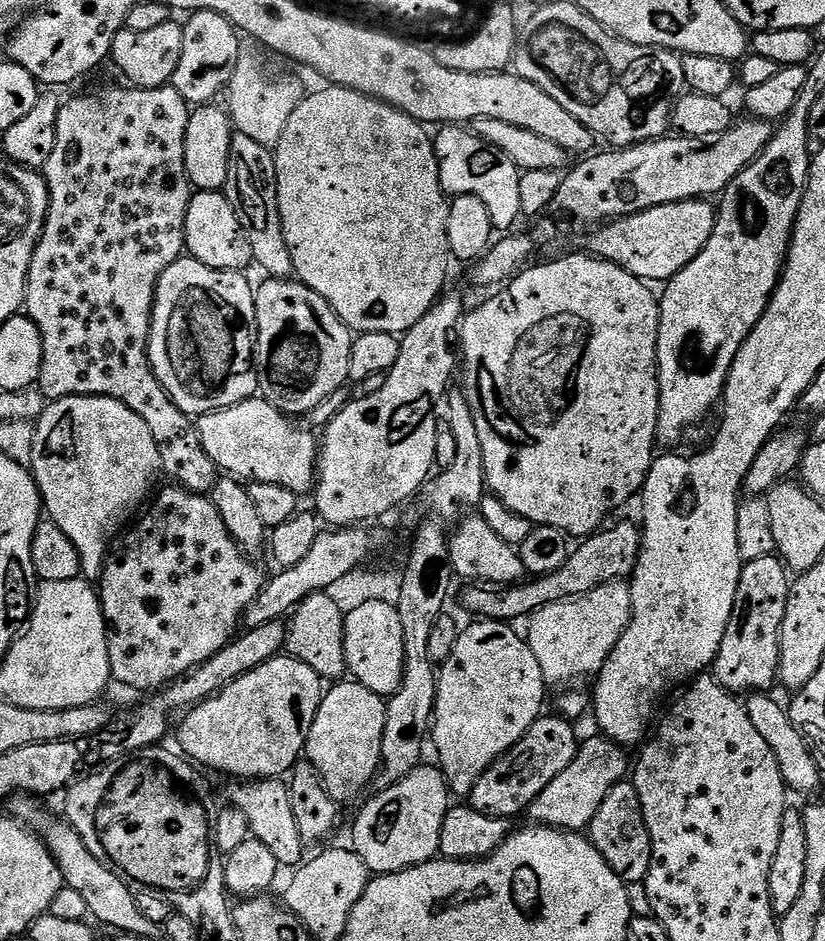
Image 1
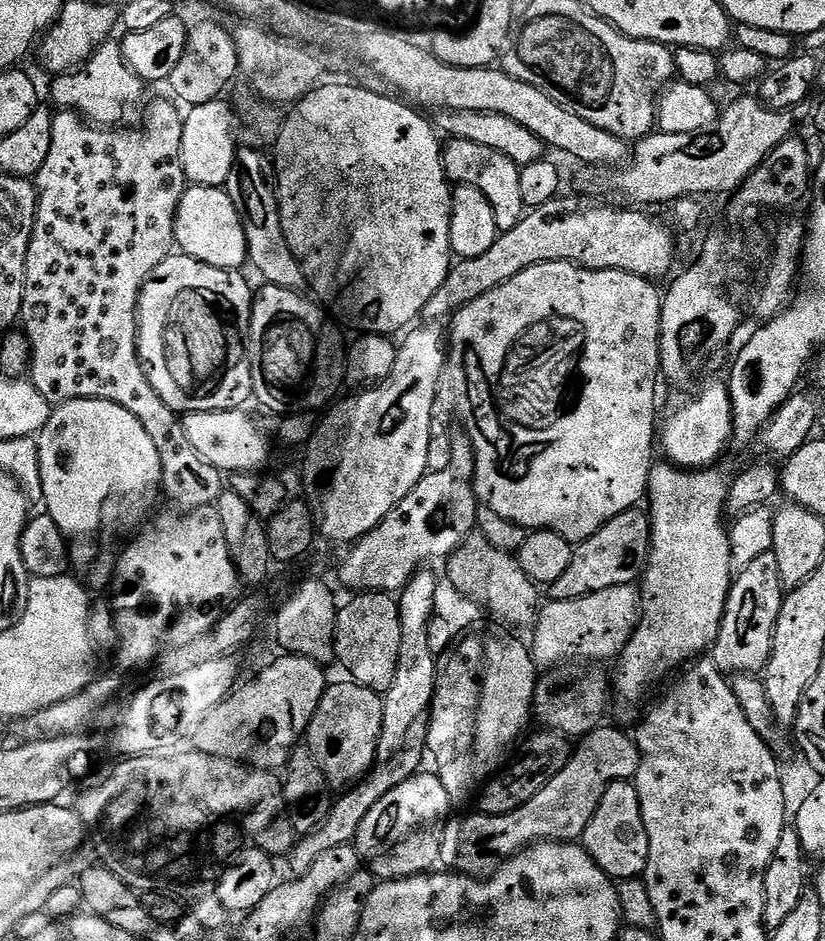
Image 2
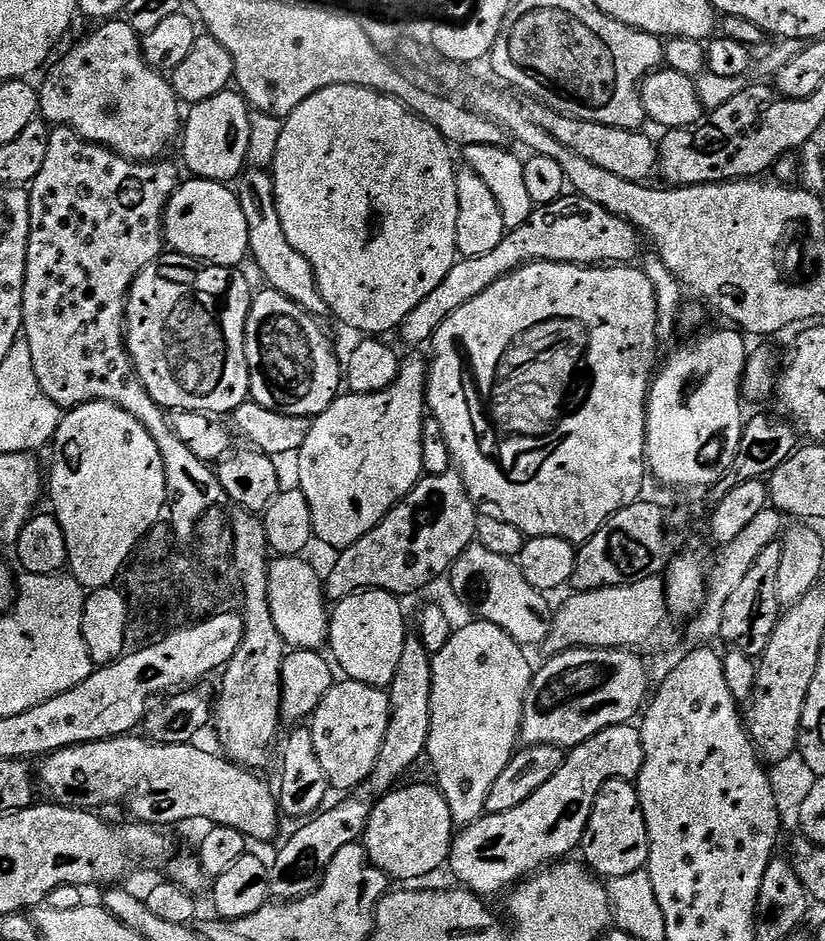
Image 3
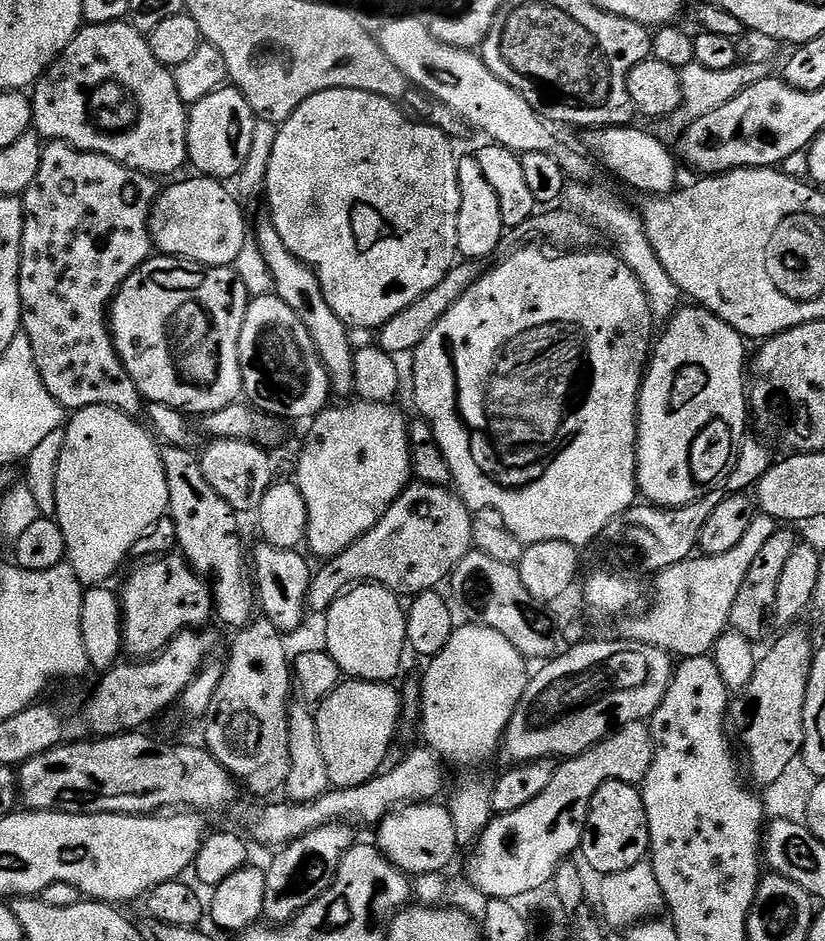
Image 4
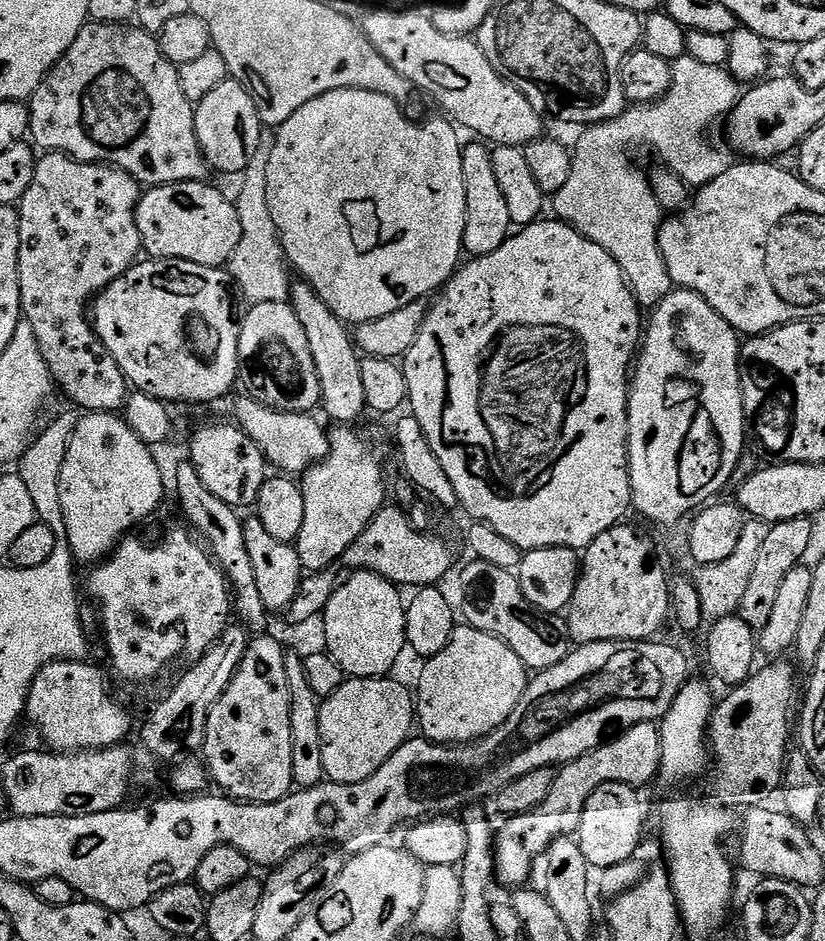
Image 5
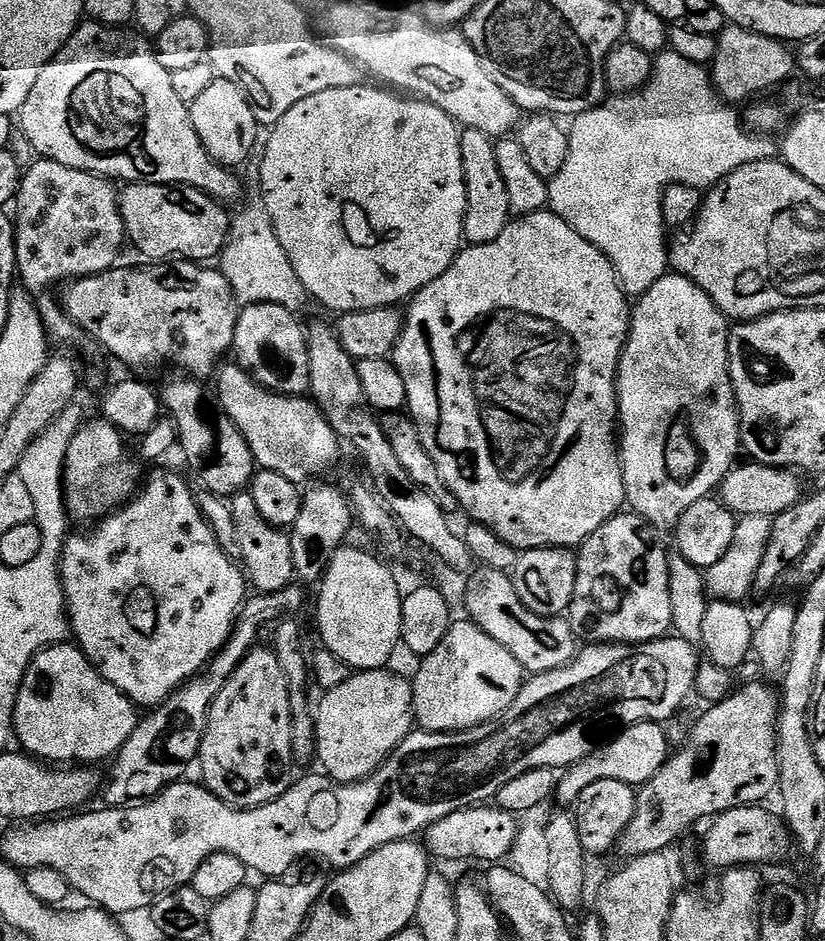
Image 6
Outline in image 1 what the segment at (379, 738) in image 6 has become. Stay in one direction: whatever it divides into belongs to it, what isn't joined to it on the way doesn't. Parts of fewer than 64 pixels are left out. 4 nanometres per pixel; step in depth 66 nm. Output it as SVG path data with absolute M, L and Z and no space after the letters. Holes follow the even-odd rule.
M355 682L344 683L333 683L325 691L314 726L310 726L306 749L307 763L316 769L320 781L338 802L354 799L376 777L388 709L385 697L374 694L374 690Z

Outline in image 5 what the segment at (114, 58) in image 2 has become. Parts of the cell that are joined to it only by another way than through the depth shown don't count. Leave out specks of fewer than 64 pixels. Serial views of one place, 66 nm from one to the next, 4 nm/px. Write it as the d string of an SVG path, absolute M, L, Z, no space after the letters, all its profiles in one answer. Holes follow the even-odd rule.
M89 22L84 25L78 38L74 38L70 50L66 50L66 54L52 67L52 71L45 76L43 82L38 86L38 90L30 97L30 136L37 149L64 152L67 156L73 156L76 160L91 164L111 164L114 168L121 168L124 172L129 172L142 186L204 180L207 177L206 174L209 175L210 172L207 162L200 155L200 143L196 137L196 110L186 98L186 94L182 94L177 65L170 63L164 57L159 39L153 33L128 22L123 24Z

